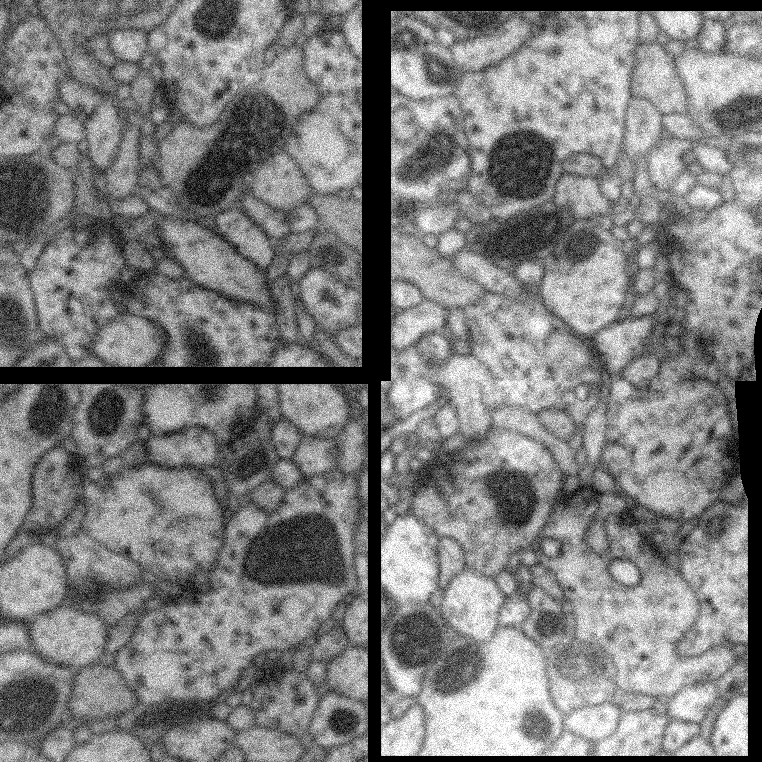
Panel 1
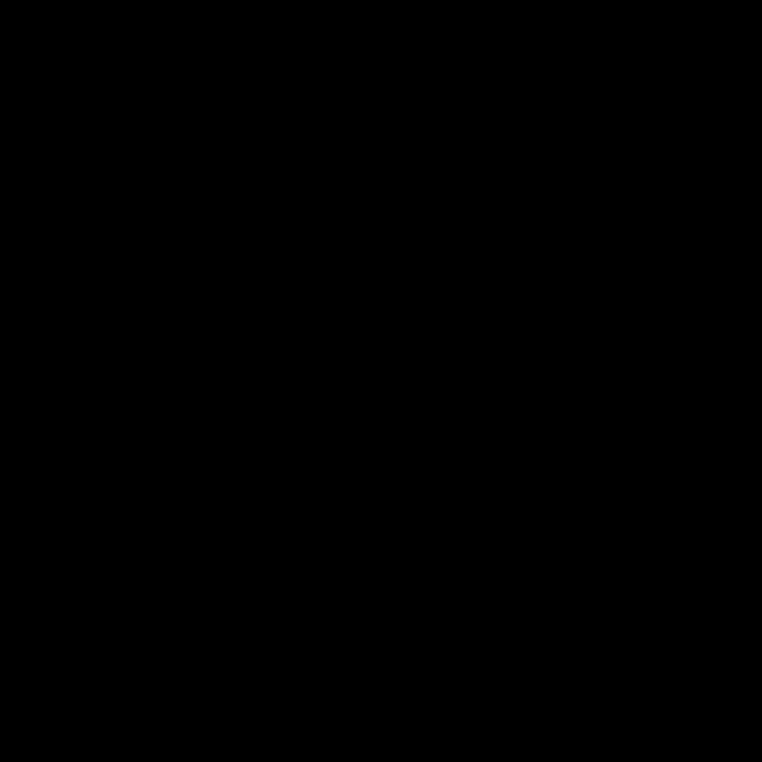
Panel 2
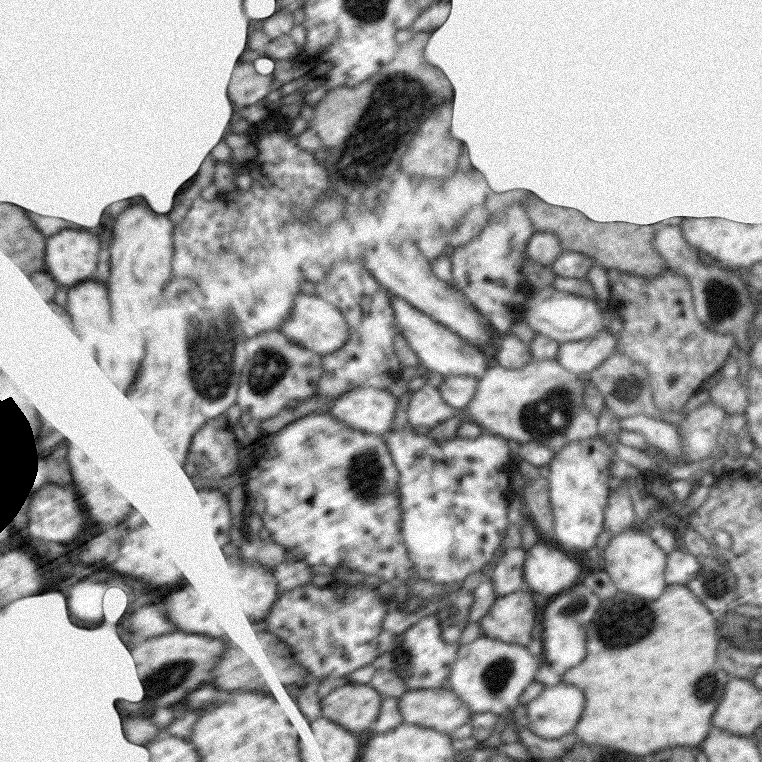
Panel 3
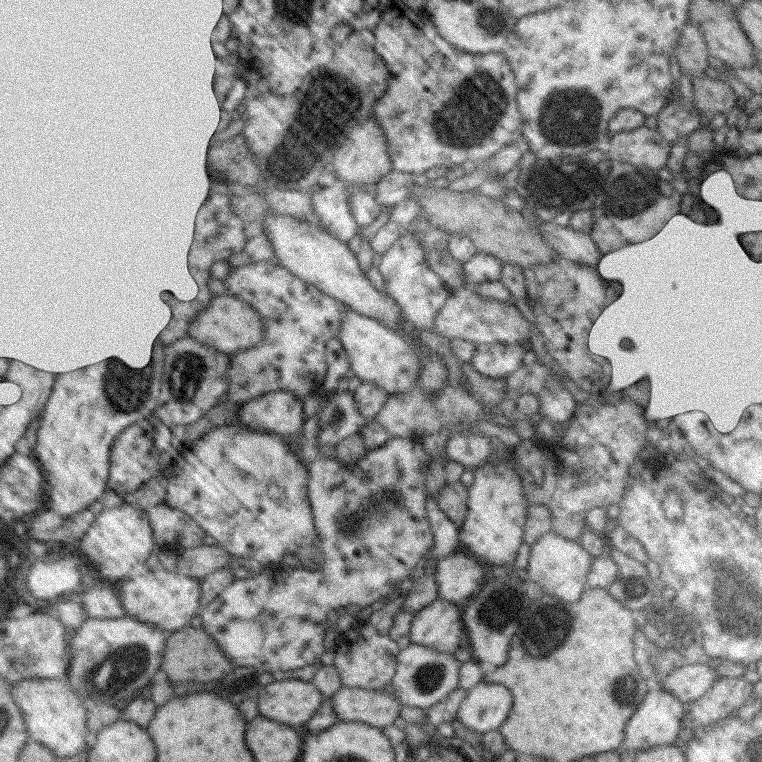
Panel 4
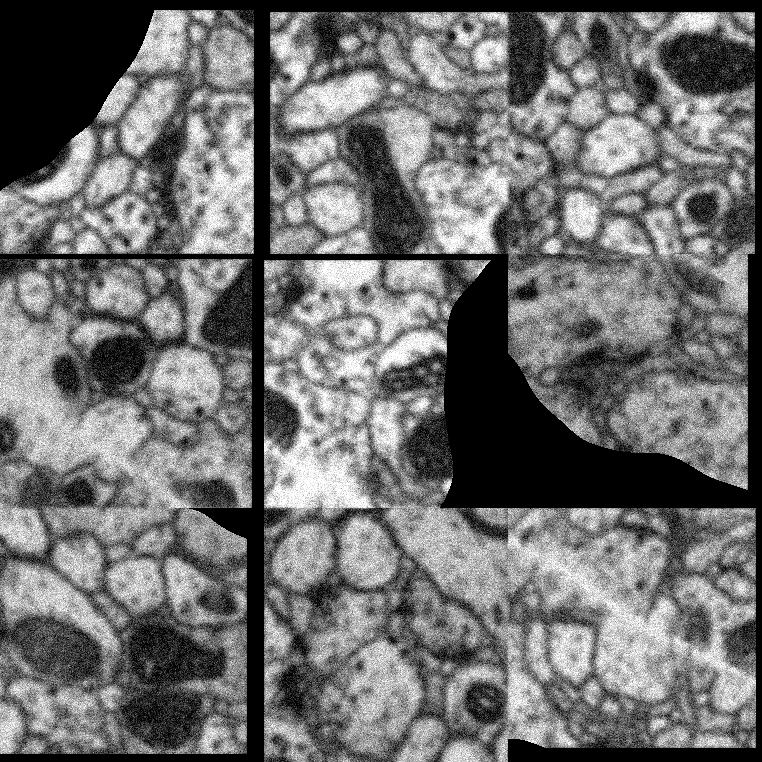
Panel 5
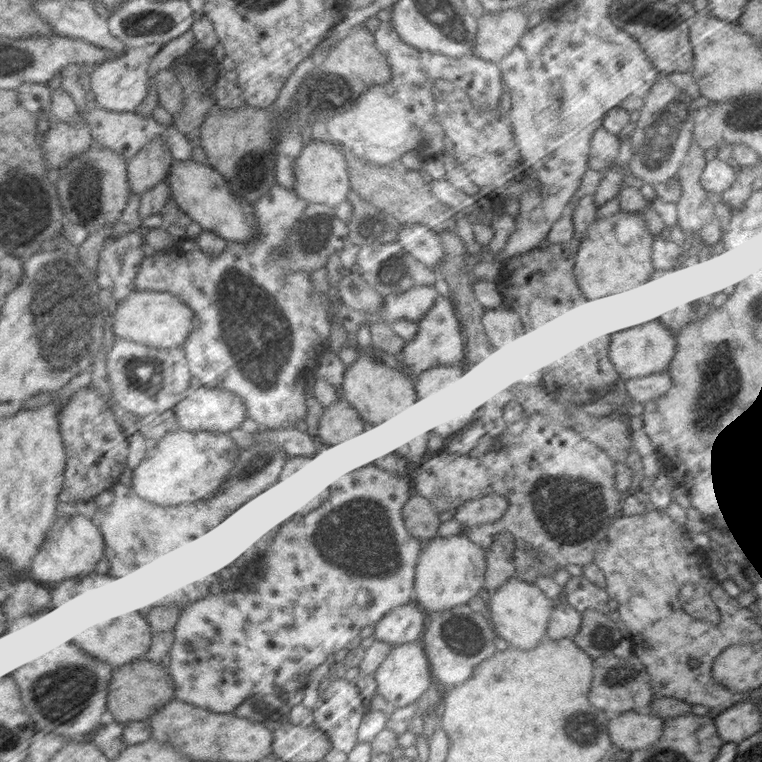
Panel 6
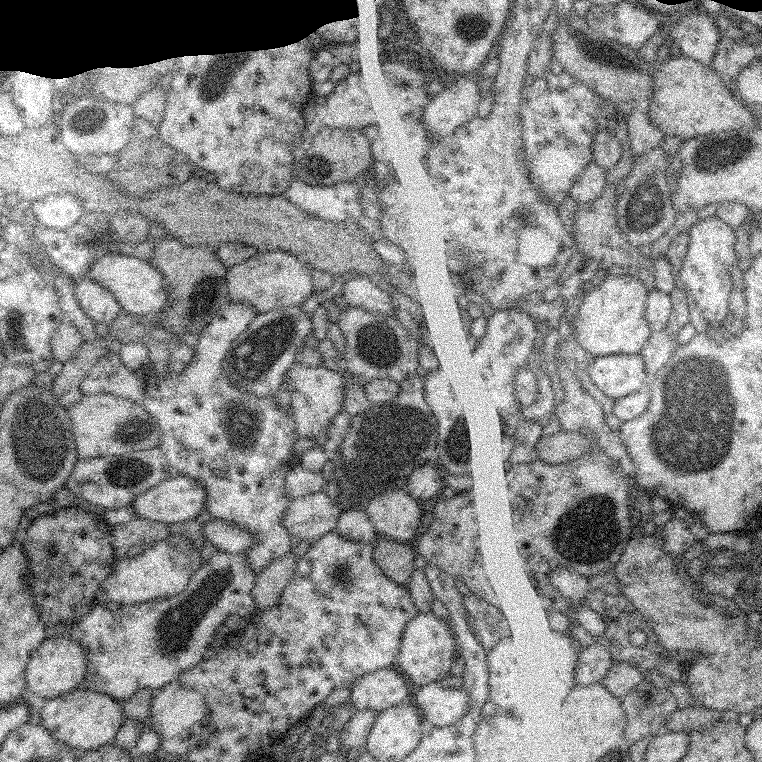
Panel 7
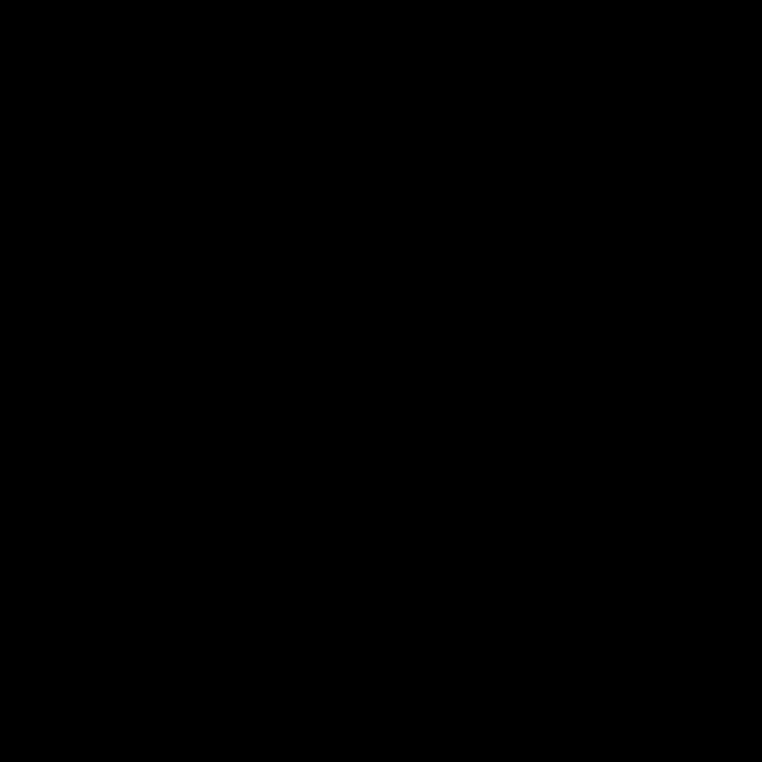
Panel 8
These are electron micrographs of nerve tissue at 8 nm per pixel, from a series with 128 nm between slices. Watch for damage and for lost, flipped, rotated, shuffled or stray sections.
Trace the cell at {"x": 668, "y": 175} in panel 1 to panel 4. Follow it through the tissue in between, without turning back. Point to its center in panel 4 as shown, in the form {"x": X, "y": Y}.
{"x": 711, "y": 96}

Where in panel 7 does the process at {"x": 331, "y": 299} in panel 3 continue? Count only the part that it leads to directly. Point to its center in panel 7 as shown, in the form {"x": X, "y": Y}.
{"x": 239, "y": 445}

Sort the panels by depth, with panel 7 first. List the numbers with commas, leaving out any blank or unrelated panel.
7, 6, 5, 1, 4, 3

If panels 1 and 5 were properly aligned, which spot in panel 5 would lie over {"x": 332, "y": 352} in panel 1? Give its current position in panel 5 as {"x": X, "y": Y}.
{"x": 647, "y": 184}

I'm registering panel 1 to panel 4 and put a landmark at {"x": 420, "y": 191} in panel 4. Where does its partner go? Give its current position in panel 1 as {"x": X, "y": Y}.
{"x": 344, "y": 212}

